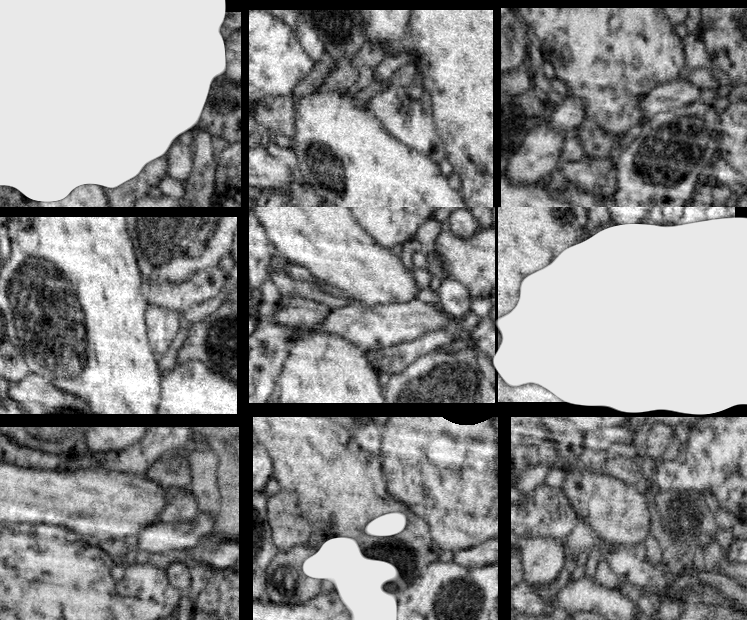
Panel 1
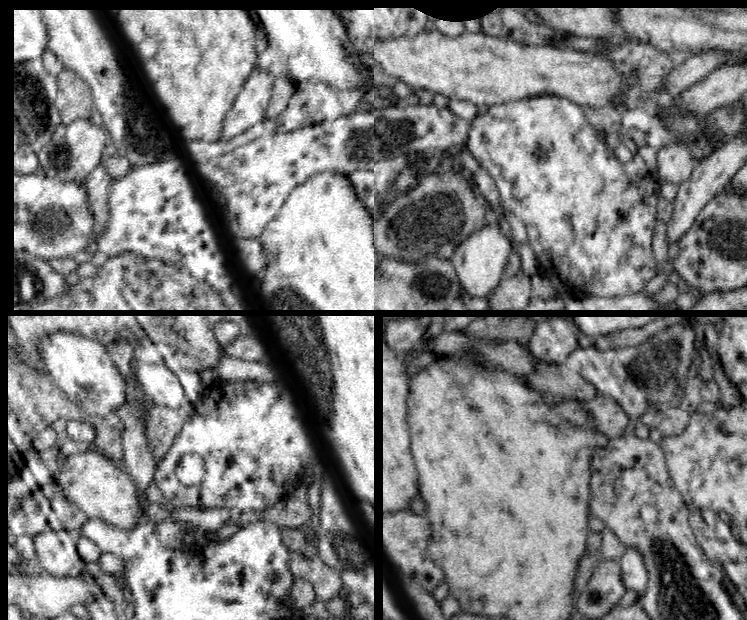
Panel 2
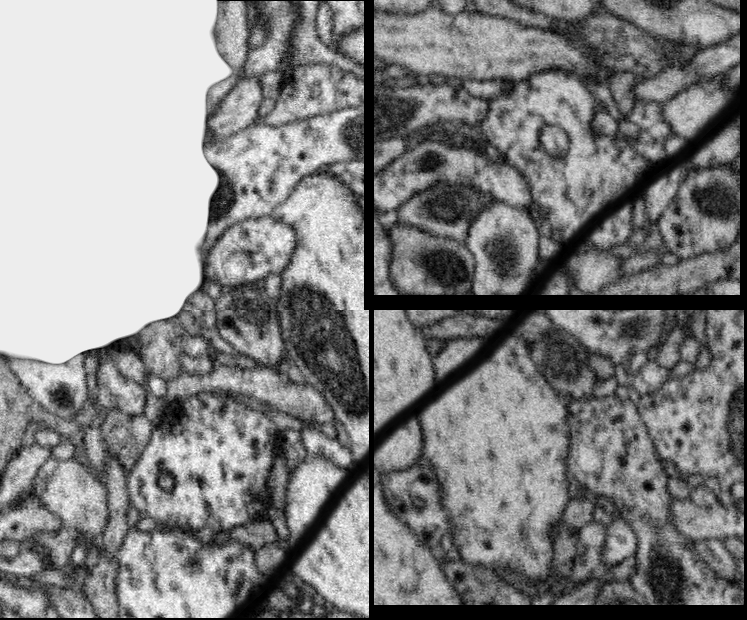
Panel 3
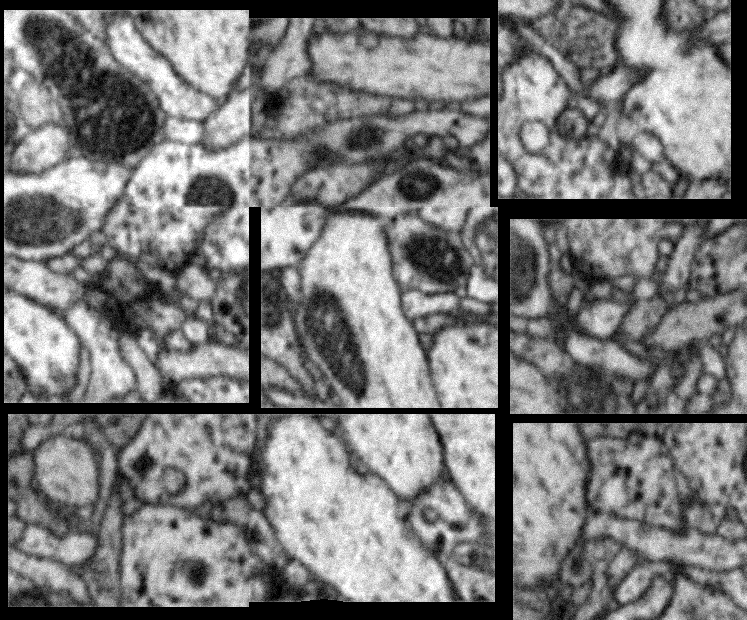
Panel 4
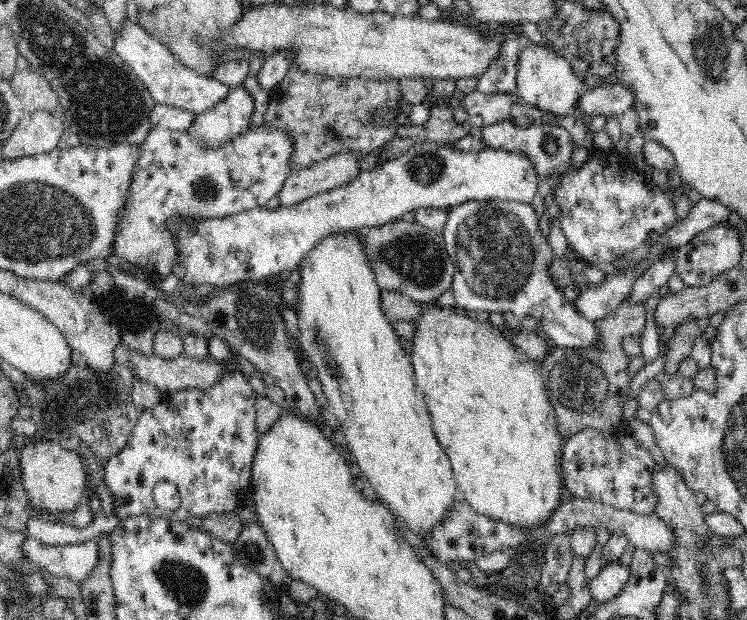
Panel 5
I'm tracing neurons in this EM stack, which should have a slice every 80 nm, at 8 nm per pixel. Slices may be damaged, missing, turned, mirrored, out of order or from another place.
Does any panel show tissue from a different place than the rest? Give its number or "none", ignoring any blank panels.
none

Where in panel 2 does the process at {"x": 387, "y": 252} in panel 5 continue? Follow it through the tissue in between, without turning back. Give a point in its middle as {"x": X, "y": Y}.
{"x": 399, "y": 290}

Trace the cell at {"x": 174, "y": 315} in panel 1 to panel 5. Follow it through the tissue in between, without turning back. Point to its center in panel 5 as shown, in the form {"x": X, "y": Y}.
{"x": 397, "y": 307}

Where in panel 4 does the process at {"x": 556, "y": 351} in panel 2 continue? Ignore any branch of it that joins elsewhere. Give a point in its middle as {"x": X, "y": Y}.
{"x": 602, "y": 319}

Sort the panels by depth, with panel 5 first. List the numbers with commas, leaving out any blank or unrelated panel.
5, 4, 3, 2, 1

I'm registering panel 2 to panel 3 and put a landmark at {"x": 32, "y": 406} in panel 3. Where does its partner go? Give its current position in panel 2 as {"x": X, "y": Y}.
{"x": 54, "y": 398}

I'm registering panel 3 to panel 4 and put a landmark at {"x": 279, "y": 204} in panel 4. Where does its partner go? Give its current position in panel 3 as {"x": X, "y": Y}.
{"x": 286, "y": 194}

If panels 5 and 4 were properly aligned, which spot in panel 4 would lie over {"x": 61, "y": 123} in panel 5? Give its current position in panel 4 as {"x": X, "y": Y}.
{"x": 65, "y": 133}

